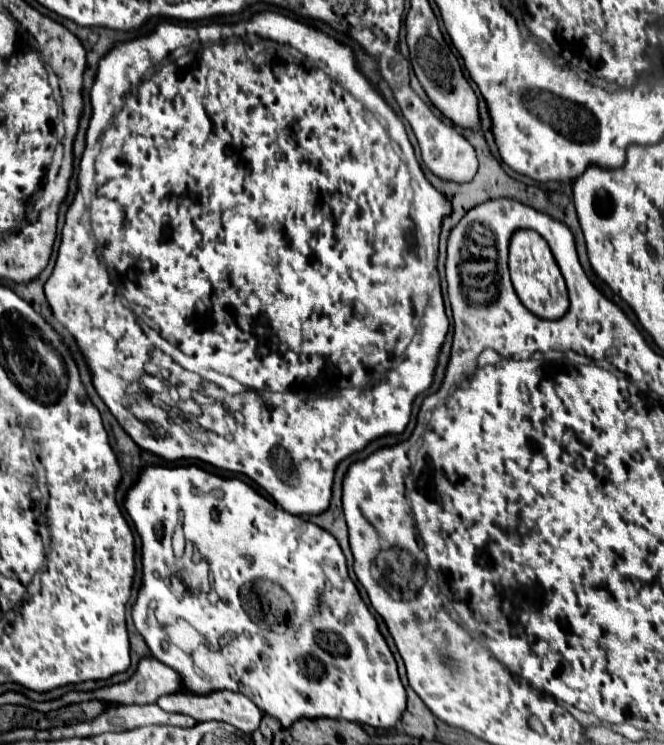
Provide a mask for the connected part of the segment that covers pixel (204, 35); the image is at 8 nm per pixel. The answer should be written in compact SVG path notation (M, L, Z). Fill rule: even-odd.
M273 11L260 12L250 20L234 24L211 22L207 25L190 27L165 20L159 22L153 32L143 34L129 42L119 42L105 54L105 58L101 58L101 62L97 66L95 82L89 90L89 98L91 98L93 114L91 114L91 122L87 128L87 136L85 136L87 146L85 146L85 152L83 152L79 164L77 194L65 214L65 226L61 232L59 254L57 254L53 274L45 282L45 296L47 296L47 302L49 302L55 318L73 334L79 348L83 350L87 364L93 372L93 384L95 384L97 394L107 404L111 414L117 418L121 428L131 436L131 440L141 450L151 452L167 462L201 460L201 462L207 462L207 464L227 470L227 472L245 474L257 486L261 486L285 512L297 514L297 516L321 514L321 510L329 508L333 478L335 478L335 470L337 470L339 462L343 458L351 456L353 452L363 450L369 442L373 442L381 436L401 434L405 430L405 426L411 418L413 400L417 398L417 394L425 392L433 384L437 358L439 358L445 334L449 330L449 320L445 316L439 274L437 274L439 232L441 232L443 214L439 218L437 214L433 214L431 208L427 212L423 212L423 206L435 206L435 200L429 198L427 192L423 190L423 186L427 186L431 182L427 180L417 162L403 122L399 120L395 110L385 102L385 98L377 90L377 86L371 86L371 82L361 74L351 46L337 42L333 36L325 34L319 28L305 26L297 19ZM247 34L255 34L259 38L255 42L249 42L245 38ZM203 42L209 46L201 48ZM177 46L187 48L187 52L183 56L173 58L171 62L163 64L163 60L167 60L169 52L175 50ZM117 292L125 296L127 306L131 310L121 304ZM133 312L137 314L139 320L143 320L149 328L153 328L161 338L169 340L171 344L177 344L187 356L193 356L197 360L201 358L203 360L201 366L211 368L225 376L233 376L233 378L245 382L245 386L249 386L247 392L229 396L215 384L209 384L201 376L183 370L175 362L161 364L161 368L169 370L169 374L175 376L177 386L185 386L189 390L203 392L205 396L211 396L217 402L221 402L223 408L227 408L231 412L241 412L241 416L245 418L245 424L237 428L231 442L227 442L225 438L211 434L211 432L193 430L183 418L179 418L179 420L169 418L169 412L163 412L161 408L151 406L141 396L139 396L141 414L139 414L139 418L133 414L133 398L135 396L125 394L125 388L127 388L127 384L135 382L143 374L143 364L147 360L151 360L151 352L155 350L149 346L149 350L143 352L141 360L137 360L135 340L141 334L141 328L139 328ZM253 390L319 392L319 394L329 394L327 390L339 391L333 398L323 396L319 400L305 400L299 406L295 406L293 410L289 410L287 416L273 420L273 410L263 400L263 396Z

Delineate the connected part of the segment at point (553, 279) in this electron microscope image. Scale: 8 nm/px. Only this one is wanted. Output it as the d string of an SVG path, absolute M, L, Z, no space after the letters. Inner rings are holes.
M517 230L509 244L509 272L523 305L541 318L561 318L569 308L567 286L547 242L533 230Z

